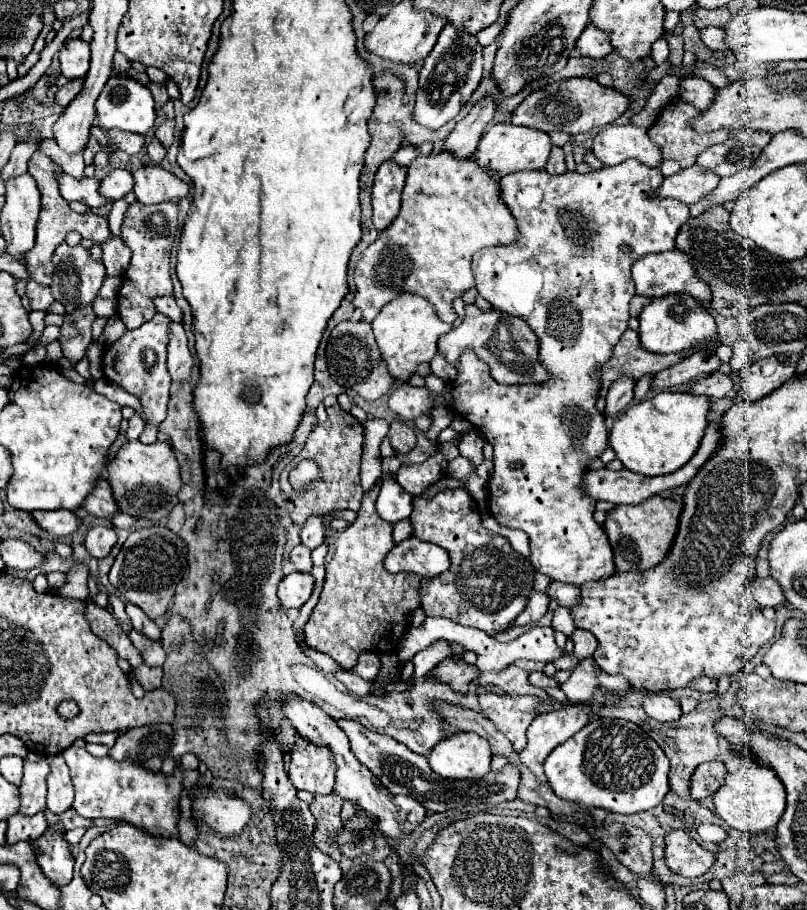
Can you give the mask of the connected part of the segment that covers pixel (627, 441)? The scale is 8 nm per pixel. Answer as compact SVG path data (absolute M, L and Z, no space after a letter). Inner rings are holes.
M657 393L653 399L645 399L631 409L627 409L613 425L613 431L609 435L609 445L621 459L621 463L639 475L665 475L681 469L699 449L699 443L705 435L705 429L709 425L707 415L711 409L711 401L703 395L691 395L691 393Z

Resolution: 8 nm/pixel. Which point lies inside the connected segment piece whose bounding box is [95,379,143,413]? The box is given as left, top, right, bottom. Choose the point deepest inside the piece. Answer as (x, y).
(111, 390)

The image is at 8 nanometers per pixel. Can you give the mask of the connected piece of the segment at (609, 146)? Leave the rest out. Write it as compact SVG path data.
M607 125L601 133L595 135L591 151L605 165L617 165L627 159L637 159L649 167L657 167L663 159L657 145L647 137L647 131L641 127L635 127L635 125Z

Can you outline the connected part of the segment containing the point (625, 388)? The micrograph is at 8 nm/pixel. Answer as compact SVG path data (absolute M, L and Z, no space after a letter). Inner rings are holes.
M625 377L625 379L617 379L607 395L607 403L605 403L605 417L615 417L617 413L621 413L633 399L633 385L635 381Z

